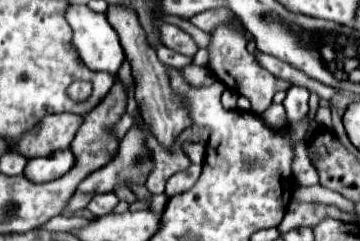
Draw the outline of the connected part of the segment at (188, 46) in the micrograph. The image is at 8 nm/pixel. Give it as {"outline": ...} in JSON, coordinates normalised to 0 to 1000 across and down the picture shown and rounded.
{"outline":[[[453,100],[447,108],[447,158],[453,158],[453,183],[497,224],[514,224],[525,241],[542,232],[547,216],[547,183],[536,174],[536,158],[503,124],[497,108],[481,108],[481,100]]]}

